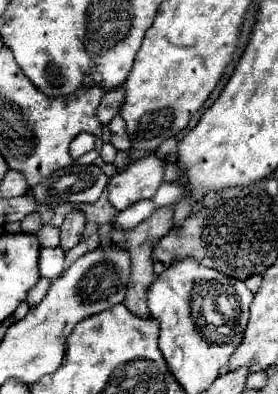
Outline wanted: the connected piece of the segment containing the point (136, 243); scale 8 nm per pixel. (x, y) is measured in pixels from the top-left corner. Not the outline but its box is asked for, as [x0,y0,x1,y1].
[112,206,174,318]

